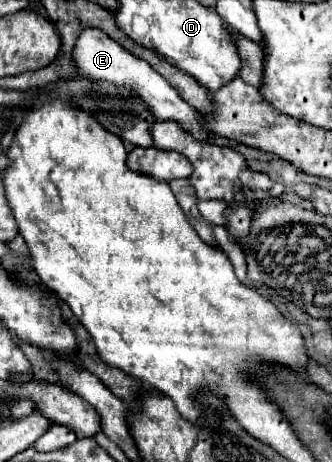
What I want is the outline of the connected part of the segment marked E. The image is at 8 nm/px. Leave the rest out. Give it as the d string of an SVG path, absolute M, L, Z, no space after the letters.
M84 27L74 43L72 61L76 63L78 71L84 77L88 77L90 81L94 81L94 83L106 81L106 83L112 83L116 89L124 89L124 91L136 95L152 111L156 121L174 119L186 131L190 131L196 139L204 141L208 137L208 133L204 133L204 129L196 129L194 107L190 107L186 101L182 101L180 95L176 93L176 89L172 89L172 85L160 73L156 73L146 61L134 57L128 49L124 49L120 43L116 43L112 37L108 37L104 31L96 29L96 27Z

